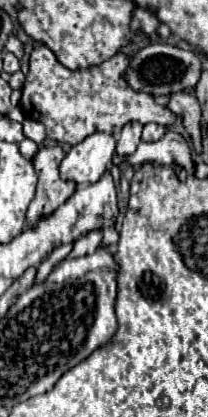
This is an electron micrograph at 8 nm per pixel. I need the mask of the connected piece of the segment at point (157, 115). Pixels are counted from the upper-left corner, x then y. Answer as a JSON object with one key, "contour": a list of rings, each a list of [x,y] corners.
{"contour":[[[40,45],[30,55],[30,71],[26,75],[20,99],[22,113],[24,117],[40,121],[46,127],[46,135],[50,139],[68,145],[76,145],[96,131],[118,135],[120,129],[130,121],[138,121],[142,125],[172,125],[176,117],[170,109],[158,105],[146,93],[132,91],[130,85],[122,79],[126,67],[128,55],[118,53],[100,67],[70,71],[58,63],[56,55],[46,45]]]}

